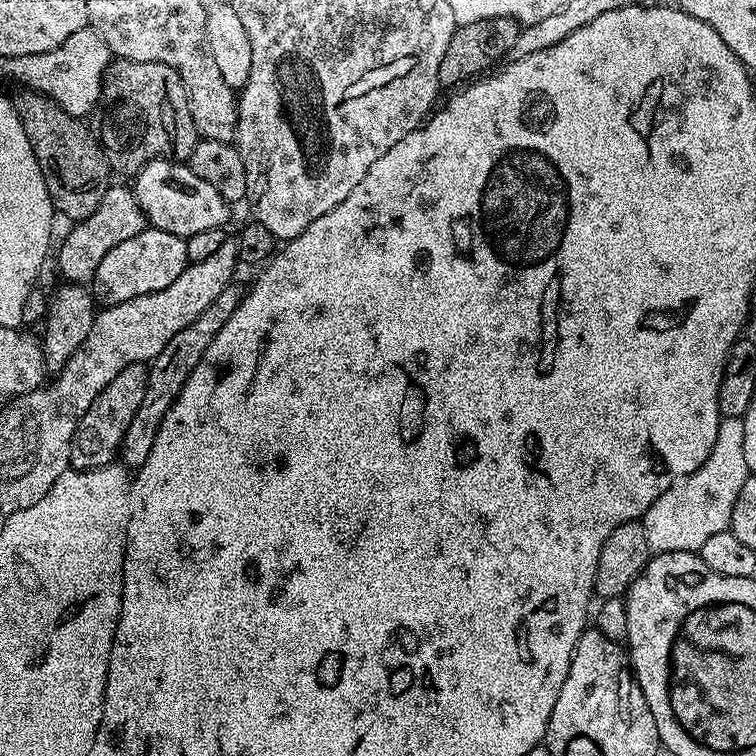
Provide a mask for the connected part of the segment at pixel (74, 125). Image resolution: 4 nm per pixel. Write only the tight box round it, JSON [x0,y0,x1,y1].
[14,92,114,222]

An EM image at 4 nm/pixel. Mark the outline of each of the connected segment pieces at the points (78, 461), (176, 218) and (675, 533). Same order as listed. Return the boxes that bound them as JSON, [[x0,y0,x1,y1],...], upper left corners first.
[[70,364,148,470],[134,160,229,238],[642,416,750,553]]

